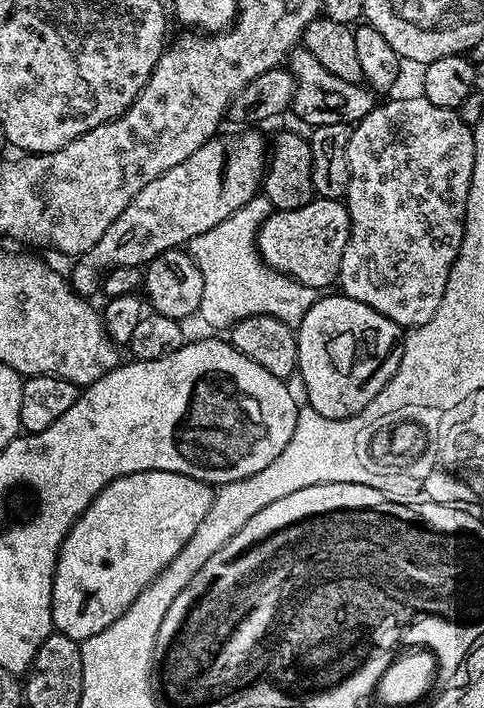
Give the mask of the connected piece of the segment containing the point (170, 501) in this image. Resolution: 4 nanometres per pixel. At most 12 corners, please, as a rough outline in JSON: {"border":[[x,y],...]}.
{"border":[[110,482],[66,534],[52,627],[102,634],[190,542],[213,485]]}

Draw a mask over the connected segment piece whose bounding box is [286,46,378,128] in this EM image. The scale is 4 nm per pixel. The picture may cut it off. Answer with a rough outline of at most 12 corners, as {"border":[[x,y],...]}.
{"border":[[303,46],[288,53],[291,115],[312,128],[355,125],[378,103]]}

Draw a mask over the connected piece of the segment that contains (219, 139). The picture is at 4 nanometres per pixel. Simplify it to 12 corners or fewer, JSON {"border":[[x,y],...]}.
{"border":[[213,136],[146,182],[69,283],[140,268],[261,191],[266,140]]}

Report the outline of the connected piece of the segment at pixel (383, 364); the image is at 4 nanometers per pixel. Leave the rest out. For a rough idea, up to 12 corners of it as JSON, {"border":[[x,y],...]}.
{"border":[[324,294],[295,329],[322,418],[358,414],[398,370],[402,329]]}

